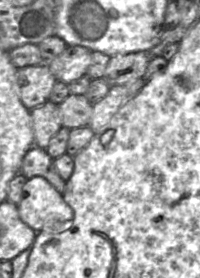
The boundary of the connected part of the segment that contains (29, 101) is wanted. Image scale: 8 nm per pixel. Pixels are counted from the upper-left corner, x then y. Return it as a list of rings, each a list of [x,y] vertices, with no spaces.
[[[47,63],[17,69],[18,95],[23,105],[30,111],[49,100],[57,79]]]

